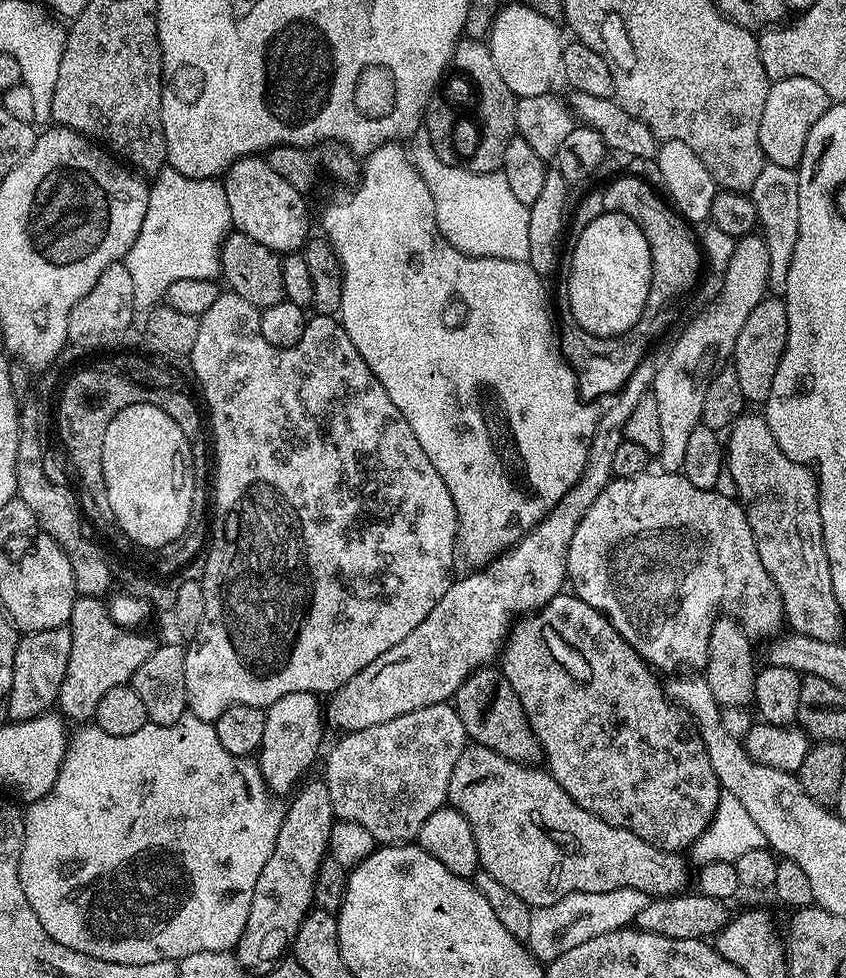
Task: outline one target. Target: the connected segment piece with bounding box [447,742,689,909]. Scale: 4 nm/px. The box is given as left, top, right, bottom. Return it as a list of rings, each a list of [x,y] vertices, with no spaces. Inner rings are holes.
[[[469,743],[462,750],[458,762],[454,762],[447,803],[457,808],[466,822],[470,822],[474,846],[478,846],[480,868],[488,872],[490,878],[498,878],[506,890],[518,894],[518,898],[522,898],[522,902],[526,902],[531,909],[556,904],[571,892],[637,888],[649,898],[655,898],[674,896],[685,891],[689,861],[684,861],[679,851],[656,848],[630,830],[607,824],[593,812],[578,806],[578,802],[574,802],[570,794],[558,786],[551,772],[540,766],[519,764],[510,758],[502,758],[502,754],[481,744]]]

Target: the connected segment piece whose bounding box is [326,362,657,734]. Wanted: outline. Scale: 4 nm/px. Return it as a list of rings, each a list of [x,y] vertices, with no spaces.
[[[655,363],[639,364],[623,388],[611,397],[612,405],[605,412],[599,413],[594,434],[588,439],[588,453],[583,474],[578,478],[578,482],[574,482],[574,486],[570,486],[570,490],[566,490],[566,494],[562,494],[558,506],[554,506],[554,510],[550,510],[550,514],[546,514],[546,518],[538,522],[538,526],[531,528],[518,543],[501,552],[489,564],[483,565],[479,570],[472,570],[469,576],[464,576],[461,580],[460,577],[453,579],[446,594],[442,594],[438,606],[434,606],[434,610],[430,610],[430,614],[426,614],[426,618],[422,618],[422,622],[418,622],[418,626],[414,626],[414,630],[410,630],[410,634],[406,634],[406,638],[402,638],[398,646],[390,646],[390,650],[374,658],[374,662],[370,662],[366,670],[354,674],[350,682],[346,682],[338,691],[331,693],[329,700],[332,701],[329,704],[327,701],[326,704],[326,724],[329,729],[337,728],[337,733],[340,734],[366,730],[370,726],[390,722],[390,718],[410,714],[410,710],[451,701],[472,672],[491,665],[497,659],[517,618],[543,608],[554,597],[561,595],[563,588],[560,587],[563,584],[565,587],[568,574],[570,538],[574,536],[574,530],[578,528],[578,522],[582,522],[586,510],[594,506],[598,494],[602,494],[609,480],[613,479],[614,453],[618,451],[623,437],[626,418],[630,418],[631,411],[638,404],[638,398],[642,398],[653,387],[656,370]]]

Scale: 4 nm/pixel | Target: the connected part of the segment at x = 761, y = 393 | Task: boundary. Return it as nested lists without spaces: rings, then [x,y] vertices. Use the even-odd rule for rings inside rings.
[[[765,295],[758,306],[750,310],[750,318],[746,318],[742,325],[742,334],[738,334],[730,361],[738,374],[738,386],[742,386],[742,394],[749,405],[760,406],[770,398],[770,386],[774,382],[774,374],[778,374],[778,362],[782,362],[787,337],[788,315],[783,299]]]

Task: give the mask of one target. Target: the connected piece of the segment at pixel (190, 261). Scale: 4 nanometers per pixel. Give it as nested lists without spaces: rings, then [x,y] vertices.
[[[165,167],[153,180],[142,230],[122,261],[130,270],[134,302],[140,310],[157,307],[168,287],[182,278],[216,280],[220,276],[220,247],[232,228],[226,190],[219,179],[186,178],[186,174]]]

